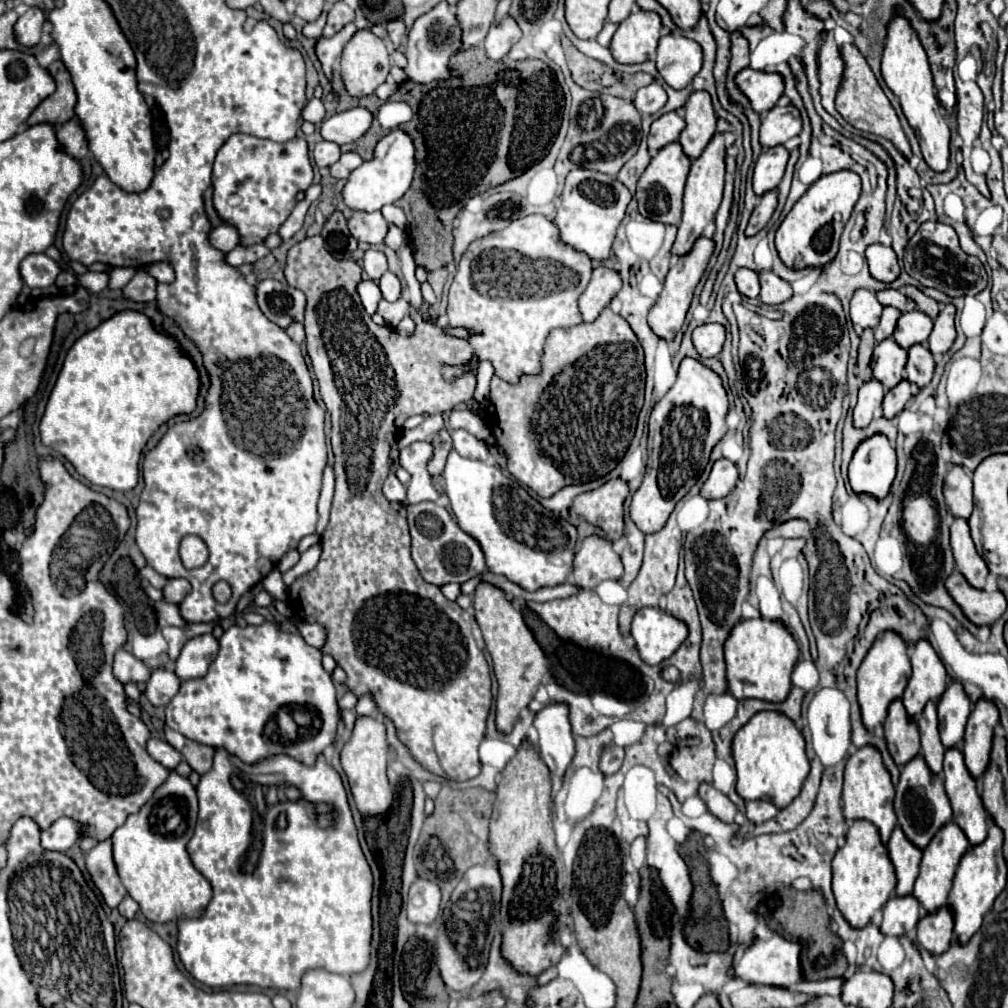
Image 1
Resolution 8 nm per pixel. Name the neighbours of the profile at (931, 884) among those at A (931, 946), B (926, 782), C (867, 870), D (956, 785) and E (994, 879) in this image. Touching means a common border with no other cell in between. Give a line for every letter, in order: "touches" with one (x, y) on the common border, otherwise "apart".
A: touches (935, 912)
B: touches (935, 834)
C: apart
D: touches (962, 832)
E: touches (954, 876)

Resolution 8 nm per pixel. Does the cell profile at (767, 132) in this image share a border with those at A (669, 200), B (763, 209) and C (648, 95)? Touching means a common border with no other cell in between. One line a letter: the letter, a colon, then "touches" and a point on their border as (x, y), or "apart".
A: apart
B: apart
C: apart

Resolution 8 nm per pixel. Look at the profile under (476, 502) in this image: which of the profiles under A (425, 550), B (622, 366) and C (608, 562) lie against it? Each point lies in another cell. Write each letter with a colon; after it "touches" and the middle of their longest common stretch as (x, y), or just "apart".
A: touches (470, 536)
B: touches (515, 479)
C: touches (572, 561)

